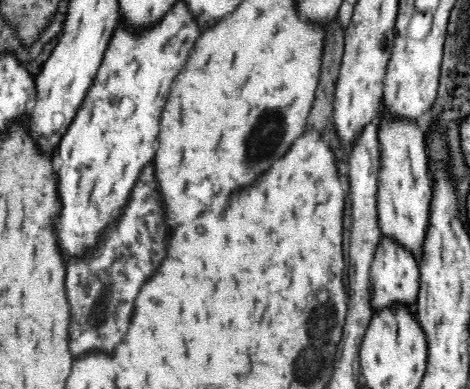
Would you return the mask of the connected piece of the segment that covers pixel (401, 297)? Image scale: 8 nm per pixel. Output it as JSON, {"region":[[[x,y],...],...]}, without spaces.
{"region":[[[382,235],[375,249],[370,268],[372,283],[371,304],[374,311],[396,302],[414,305],[419,292],[419,263],[412,250],[394,240],[392,236]]]}

